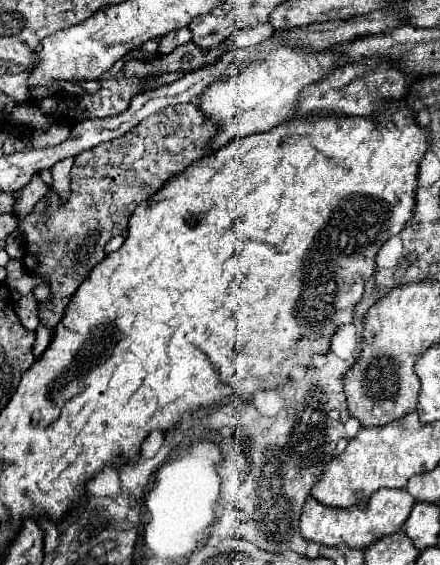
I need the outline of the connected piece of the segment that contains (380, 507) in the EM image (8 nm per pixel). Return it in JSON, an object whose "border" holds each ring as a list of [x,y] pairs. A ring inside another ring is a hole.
{"border":[[[381,489],[373,493],[365,503],[347,507],[347,509],[331,509],[317,503],[317,499],[309,497],[301,513],[301,535],[307,541],[315,541],[329,547],[339,547],[341,543],[345,543],[355,549],[365,549],[369,543],[373,543],[381,535],[391,535],[401,531],[413,505],[415,505],[415,499],[405,489]]]}

